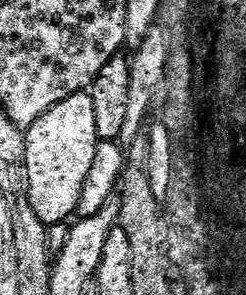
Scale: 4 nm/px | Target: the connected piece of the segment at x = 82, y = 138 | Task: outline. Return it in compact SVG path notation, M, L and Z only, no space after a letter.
M88 93L66 97L66 101L54 105L45 115L38 117L38 121L34 121L32 127L27 128L24 174L28 180L28 200L41 223L63 224L77 214L82 197L82 185L86 185L86 173L90 173L90 165L94 165L97 142L94 101Z

